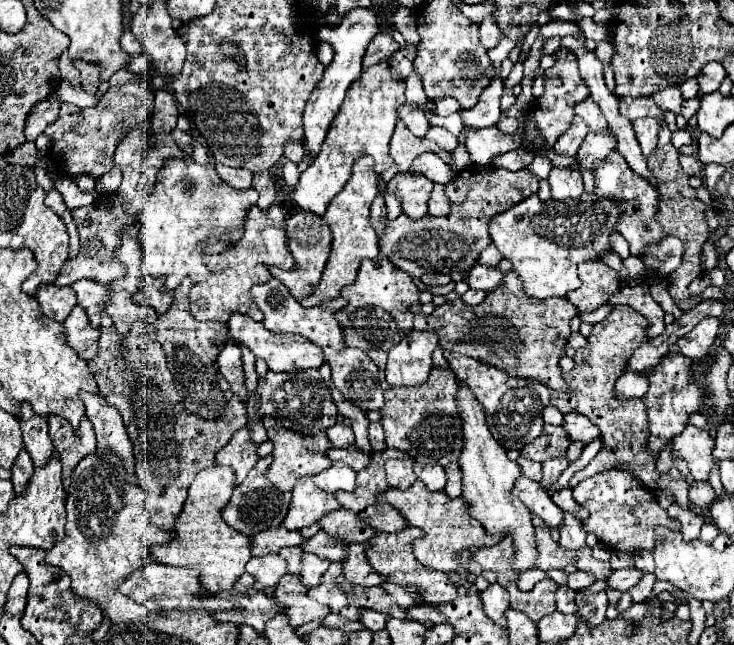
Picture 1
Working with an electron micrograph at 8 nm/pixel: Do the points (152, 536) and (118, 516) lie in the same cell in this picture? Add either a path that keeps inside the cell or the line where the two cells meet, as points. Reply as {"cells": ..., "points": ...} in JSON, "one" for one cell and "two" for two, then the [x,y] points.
{"cells":"one","points":[[134,526]]}

